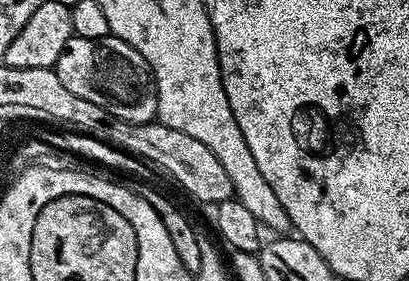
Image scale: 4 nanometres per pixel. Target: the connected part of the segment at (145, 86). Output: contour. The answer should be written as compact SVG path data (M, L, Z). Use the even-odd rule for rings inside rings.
M72 34L70 41L61 49L53 70L61 77L65 89L101 105L113 117L130 123L154 123L157 119L157 85L151 66L128 43L108 37L106 39L86 39Z

